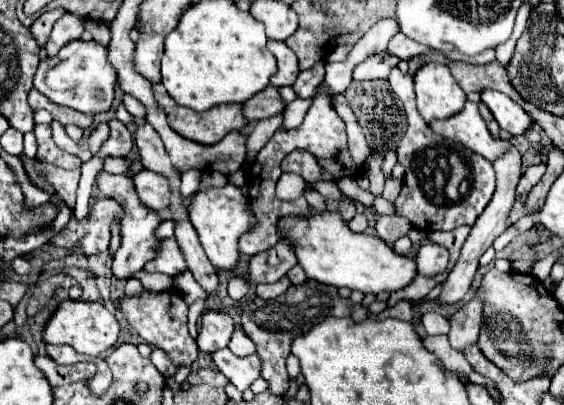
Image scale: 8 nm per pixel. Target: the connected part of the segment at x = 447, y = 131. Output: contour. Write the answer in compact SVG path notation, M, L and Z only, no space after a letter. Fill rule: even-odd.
M466 101L466 107L456 117L448 117L444 121L434 121L430 127L434 133L438 133L446 139L452 139L456 143L462 143L466 149L486 157L490 163L494 159L498 159L500 155L508 153L512 147L512 143L508 139L498 141L490 135L476 103L470 103L470 101Z

